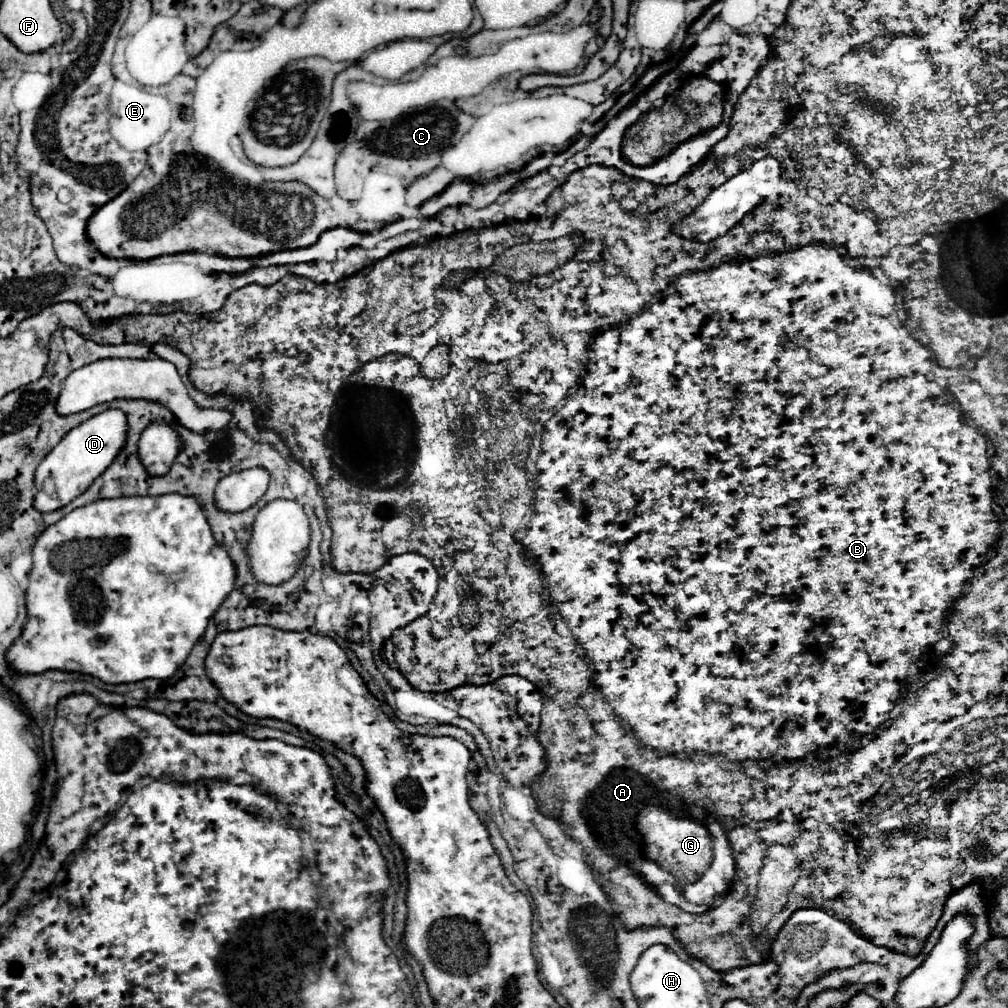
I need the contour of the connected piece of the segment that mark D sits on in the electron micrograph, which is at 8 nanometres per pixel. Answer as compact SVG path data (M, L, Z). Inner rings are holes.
M105 410L87 422L79 424L71 432L63 436L63 440L41 460L41 464L35 470L35 486L39 488L33 500L35 510L39 512L53 512L61 506L69 504L73 498L83 494L97 476L101 476L107 466L115 460L119 450L125 444L125 432L127 432L127 420L121 410ZM51 480L55 490L53 494L47 494L41 486L43 482Z

